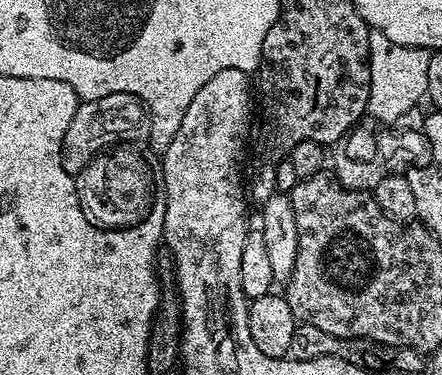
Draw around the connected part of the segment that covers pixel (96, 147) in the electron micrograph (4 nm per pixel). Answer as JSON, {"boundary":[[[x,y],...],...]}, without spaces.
{"boundary":[[[129,92],[106,94],[106,98],[85,100],[79,105],[64,135],[62,159],[72,172],[81,172],[92,156],[98,156],[114,144],[134,144],[141,138],[140,131],[145,131],[150,117],[148,109],[136,96]]]}

